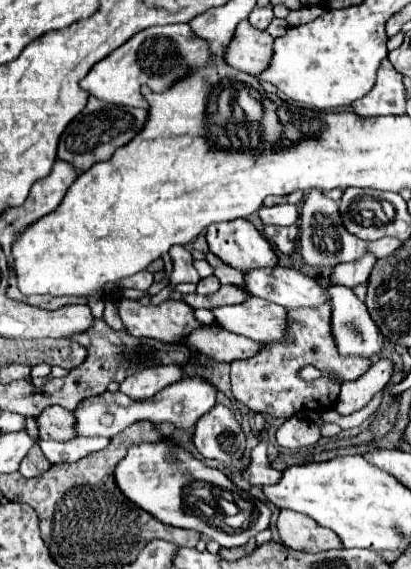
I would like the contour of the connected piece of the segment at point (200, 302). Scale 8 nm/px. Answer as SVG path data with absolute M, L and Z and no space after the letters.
M222 286L214 294L208 294L208 296L186 294L182 300L192 308L208 308L208 310L212 310L212 308L226 306L226 304L242 304L244 300L248 300L248 294L242 288L236 288L236 286Z

